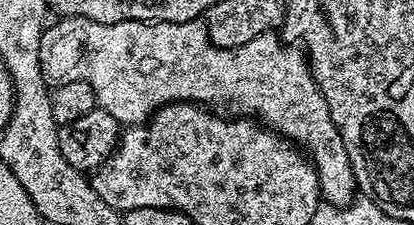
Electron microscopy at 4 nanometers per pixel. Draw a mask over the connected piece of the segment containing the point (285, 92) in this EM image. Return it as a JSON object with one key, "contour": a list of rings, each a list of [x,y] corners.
{"contour":[[[65,16],[55,21],[57,24],[49,23],[42,34],[42,46],[40,47],[40,65],[42,66],[42,78],[47,82],[49,89],[57,88],[66,82],[90,82],[90,87],[94,89],[96,95],[96,106],[104,110],[107,114],[112,114],[121,126],[131,126],[133,124],[145,124],[151,120],[153,114],[165,104],[175,104],[177,102],[195,102],[209,110],[219,110],[232,118],[255,118],[265,128],[271,128],[273,132],[278,132],[292,141],[293,145],[299,146],[306,153],[312,165],[316,168],[318,182],[320,183],[320,195],[327,203],[337,206],[344,206],[353,199],[352,192],[357,191],[356,179],[350,166],[350,158],[346,154],[346,146],[340,137],[340,129],[334,126],[330,118],[330,110],[326,106],[326,98],[320,93],[320,87],[316,85],[316,80],[312,76],[312,69],[306,59],[305,53],[299,47],[289,46],[276,32],[267,32],[250,42],[246,46],[237,48],[219,48],[210,42],[208,30],[200,20],[191,20],[175,24],[174,22],[158,22],[157,20],[127,20],[117,24],[103,24],[94,22],[90,18],[81,16]]]}

